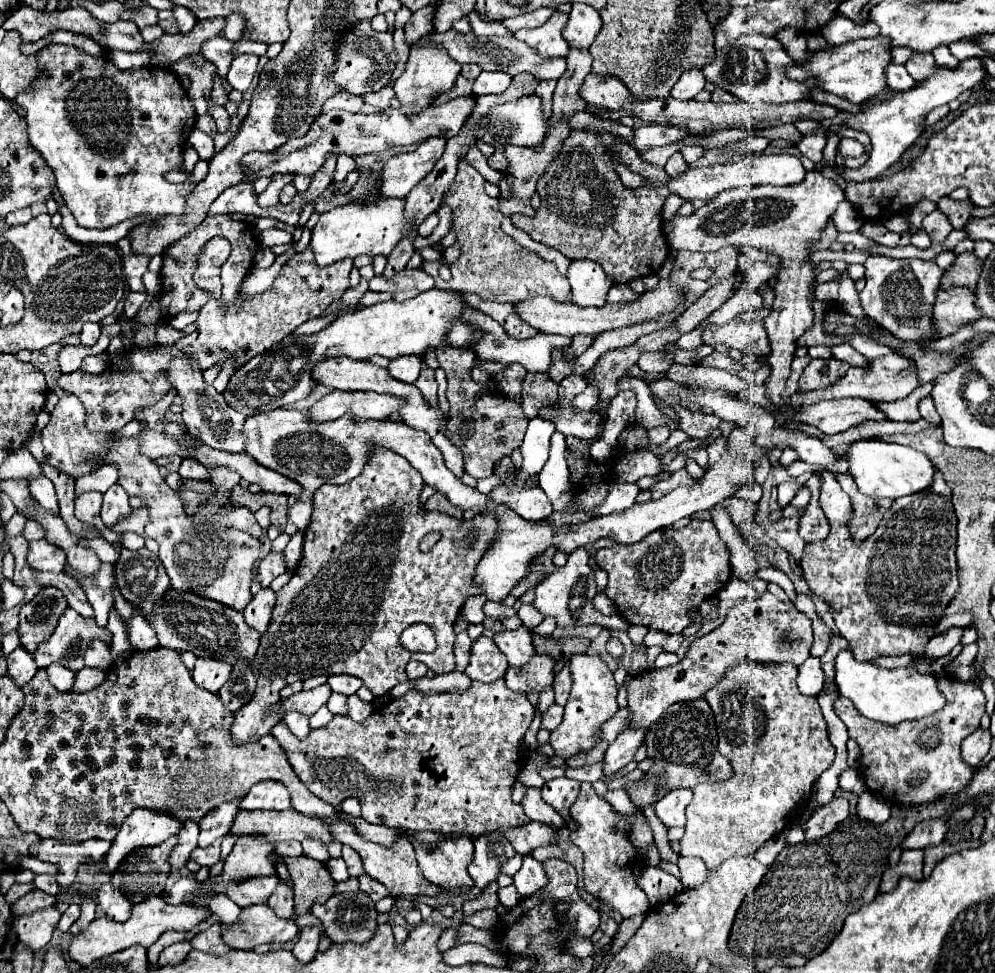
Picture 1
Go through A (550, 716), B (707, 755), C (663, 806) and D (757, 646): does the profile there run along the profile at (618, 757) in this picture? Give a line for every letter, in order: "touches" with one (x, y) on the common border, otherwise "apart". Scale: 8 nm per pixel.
A: apart
B: touches (646, 735)
C: apart
D: touches (638, 725)

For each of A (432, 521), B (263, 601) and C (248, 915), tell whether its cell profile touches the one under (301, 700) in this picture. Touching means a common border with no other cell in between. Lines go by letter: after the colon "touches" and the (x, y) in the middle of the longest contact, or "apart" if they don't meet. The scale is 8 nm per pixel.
A: touches (272, 704)
B: apart
C: apart

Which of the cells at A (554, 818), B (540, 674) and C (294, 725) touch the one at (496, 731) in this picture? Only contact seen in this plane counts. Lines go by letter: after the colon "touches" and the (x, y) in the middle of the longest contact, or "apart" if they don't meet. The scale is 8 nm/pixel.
A: touches (525, 812)
B: touches (511, 688)
C: touches (294, 735)

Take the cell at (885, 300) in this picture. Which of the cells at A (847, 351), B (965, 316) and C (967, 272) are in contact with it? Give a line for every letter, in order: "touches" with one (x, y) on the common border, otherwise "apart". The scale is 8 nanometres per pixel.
A: apart
B: touches (931, 324)
C: touches (940, 278)

